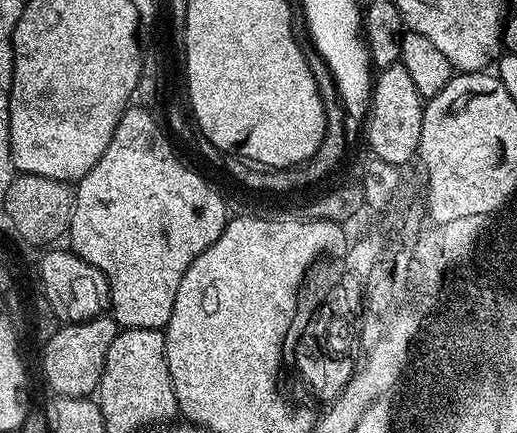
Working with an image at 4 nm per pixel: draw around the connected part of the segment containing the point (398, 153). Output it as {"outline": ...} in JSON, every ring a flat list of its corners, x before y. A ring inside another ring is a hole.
{"outline":[[398,62,380,69,373,82,373,94,369,101,369,115,363,128,363,136,369,139,372,155,383,162,405,166,417,155,419,138,423,130,425,106,411,74]]}

